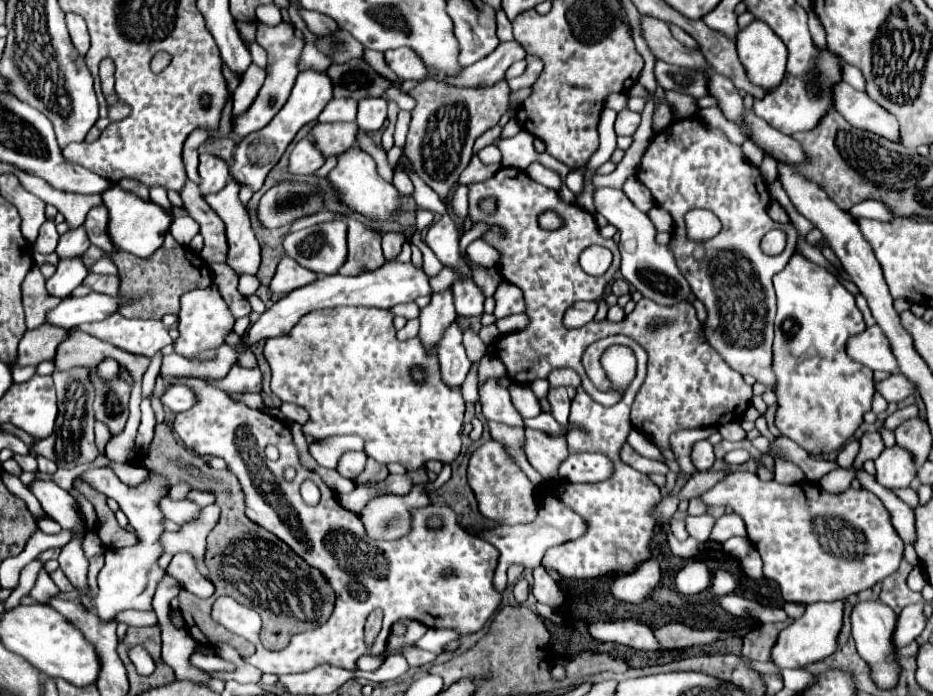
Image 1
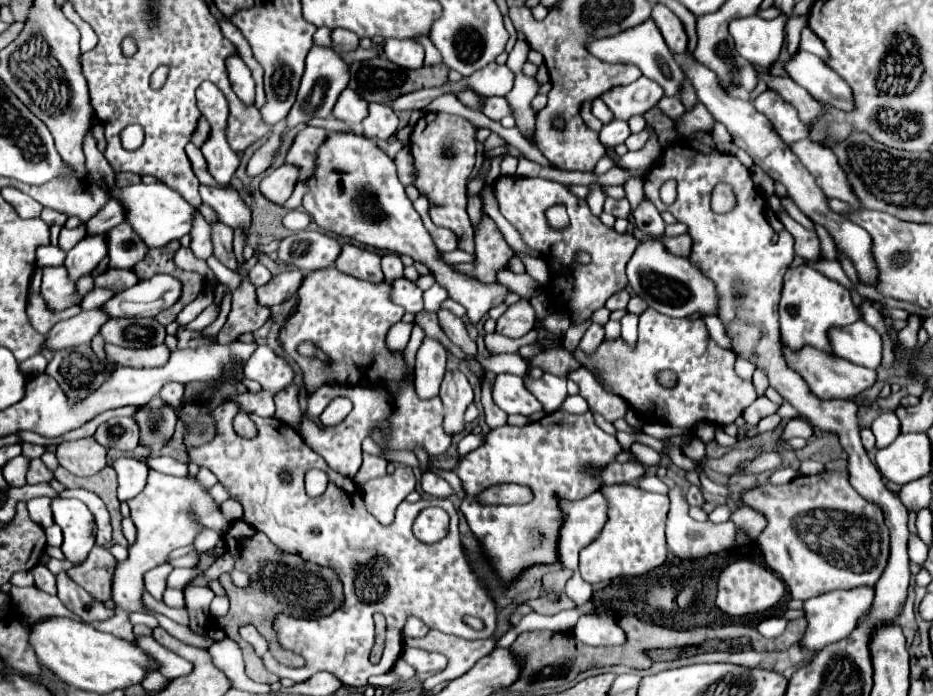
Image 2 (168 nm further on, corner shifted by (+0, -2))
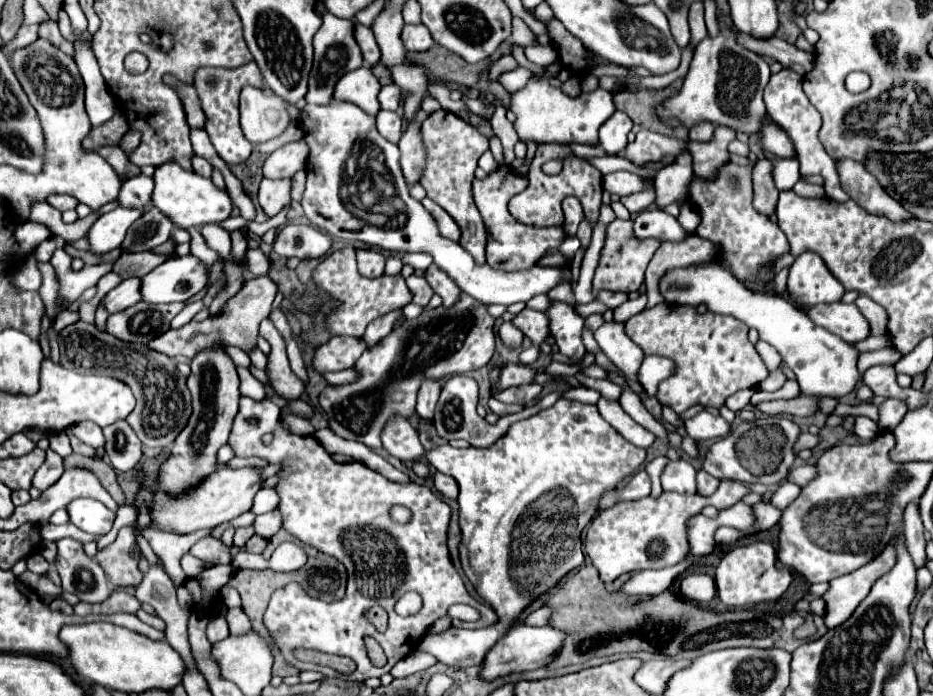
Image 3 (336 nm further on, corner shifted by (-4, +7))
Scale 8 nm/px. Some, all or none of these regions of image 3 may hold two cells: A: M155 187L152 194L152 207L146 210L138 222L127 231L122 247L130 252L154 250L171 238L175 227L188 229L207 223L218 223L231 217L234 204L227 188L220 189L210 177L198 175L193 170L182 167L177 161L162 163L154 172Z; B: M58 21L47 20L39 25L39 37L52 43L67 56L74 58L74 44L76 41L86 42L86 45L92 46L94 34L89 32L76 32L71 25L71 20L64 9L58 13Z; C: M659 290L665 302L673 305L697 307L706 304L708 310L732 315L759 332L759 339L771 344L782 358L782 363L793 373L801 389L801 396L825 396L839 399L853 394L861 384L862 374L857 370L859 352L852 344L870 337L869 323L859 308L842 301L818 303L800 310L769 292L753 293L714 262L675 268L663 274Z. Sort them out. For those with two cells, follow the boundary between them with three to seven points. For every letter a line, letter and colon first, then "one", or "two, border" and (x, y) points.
A: two, border (152, 206), (160, 209), (176, 226)
B: two, border (57, 22), (58, 31), (73, 44)
C: two, border (804, 310), (803, 313), (816, 325), (836, 334), (851, 344)

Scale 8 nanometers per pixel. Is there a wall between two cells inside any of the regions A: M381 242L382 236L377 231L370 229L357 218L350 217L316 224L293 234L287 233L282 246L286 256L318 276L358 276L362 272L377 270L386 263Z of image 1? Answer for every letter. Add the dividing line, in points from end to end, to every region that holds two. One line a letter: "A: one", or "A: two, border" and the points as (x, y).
A: two, border (345, 220), (347, 227), (347, 250), (345, 261), (338, 268), (338, 273)

